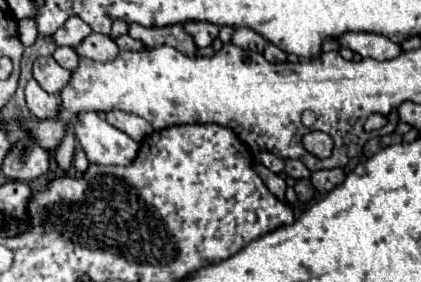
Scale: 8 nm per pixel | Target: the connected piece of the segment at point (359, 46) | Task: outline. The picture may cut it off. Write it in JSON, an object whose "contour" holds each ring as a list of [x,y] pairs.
{"contour":[[[346,33],[340,37],[340,43],[344,47],[350,47],[352,51],[360,53],[362,57],[370,57],[376,61],[394,59],[402,53],[398,43],[394,43],[388,37],[382,37],[378,33]]]}

